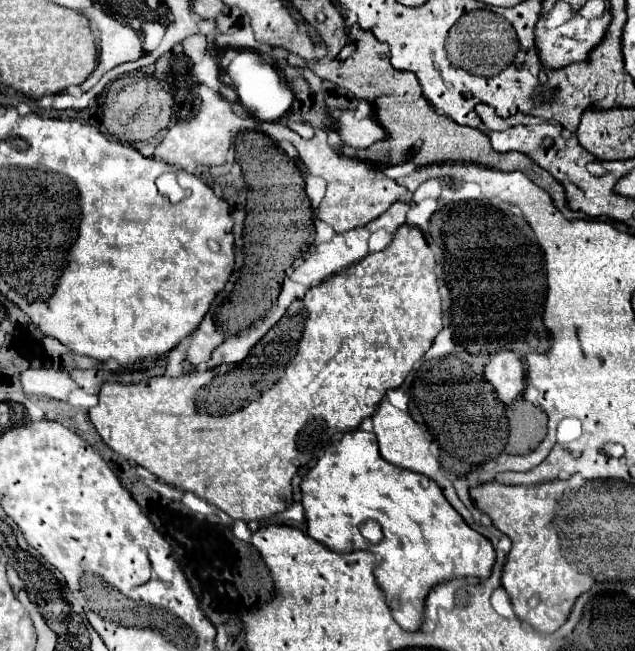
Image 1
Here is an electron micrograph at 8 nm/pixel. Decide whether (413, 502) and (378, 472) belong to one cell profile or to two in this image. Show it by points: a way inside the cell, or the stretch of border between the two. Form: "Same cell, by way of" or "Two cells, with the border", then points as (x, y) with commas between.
Same cell, by way of (394, 487)

